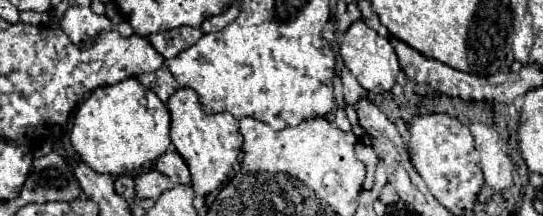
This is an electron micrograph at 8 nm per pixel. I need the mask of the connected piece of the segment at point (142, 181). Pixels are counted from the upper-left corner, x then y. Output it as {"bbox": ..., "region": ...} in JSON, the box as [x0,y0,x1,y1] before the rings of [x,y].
{"bbox":[135,169,173,199],"region":[[[151,169],[135,177],[135,199],[157,199],[161,193],[169,191],[171,187],[173,181],[169,177]]]}

